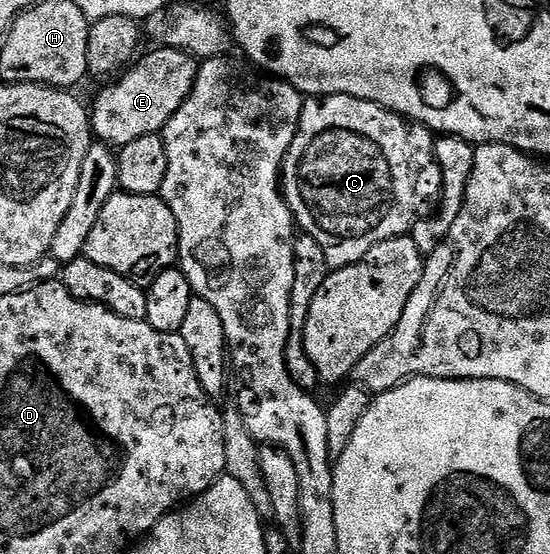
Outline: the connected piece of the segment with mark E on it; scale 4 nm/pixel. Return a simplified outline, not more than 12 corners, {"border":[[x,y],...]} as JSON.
{"border":[[158,46],[91,103],[93,133],[120,149],[164,132],[198,60]]}

